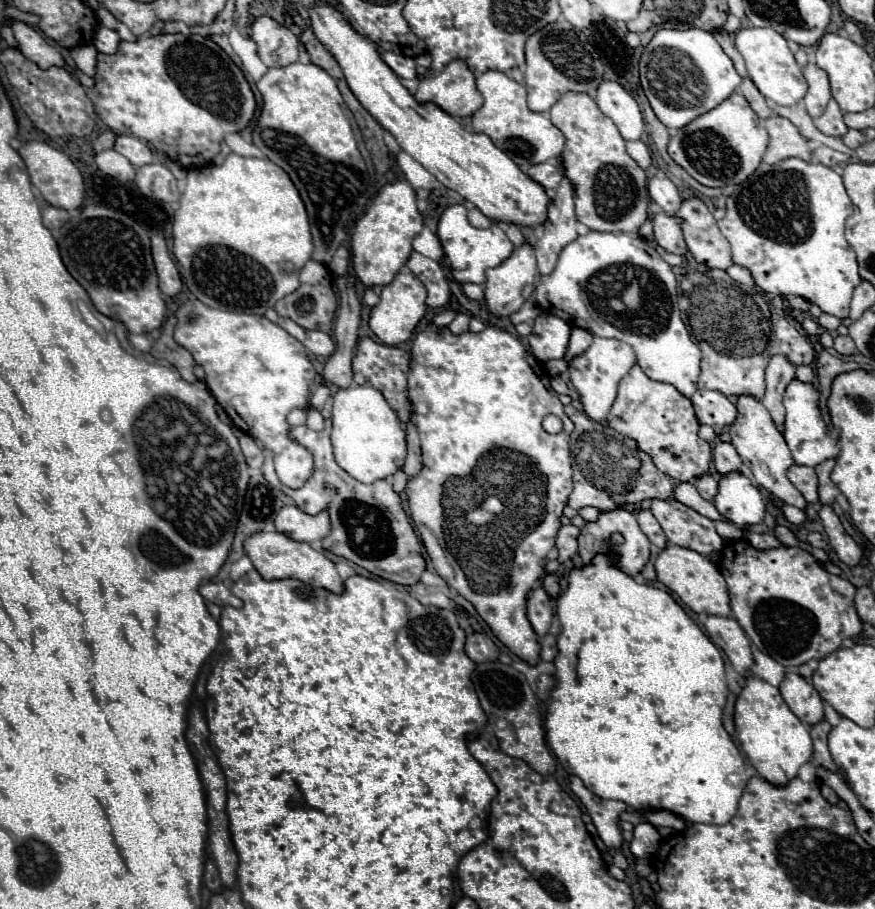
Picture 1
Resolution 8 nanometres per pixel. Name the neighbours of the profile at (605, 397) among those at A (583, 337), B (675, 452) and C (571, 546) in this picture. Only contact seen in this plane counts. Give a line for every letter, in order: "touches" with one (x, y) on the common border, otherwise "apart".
A: touches (584, 352)
B: touches (616, 392)
C: apart

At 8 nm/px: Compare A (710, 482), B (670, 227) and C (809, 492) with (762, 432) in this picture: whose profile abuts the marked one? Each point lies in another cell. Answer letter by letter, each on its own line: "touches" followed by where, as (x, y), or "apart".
A: apart
B: apart
C: touches (795, 486)

